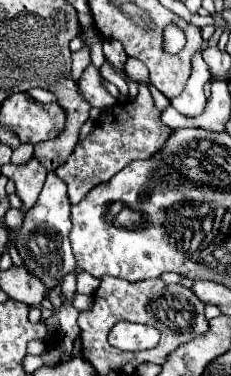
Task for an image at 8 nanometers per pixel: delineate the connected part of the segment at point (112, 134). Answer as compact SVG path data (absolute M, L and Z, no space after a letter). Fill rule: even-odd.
M140 85L140 93L136 99L102 109L98 119L104 121L96 125L88 139L78 143L74 153L66 159L66 163L58 165L56 169L56 173L68 183L68 195L72 205L80 203L86 197L86 193L96 187L96 183L110 181L128 163L136 159L150 159L150 155L162 151L166 139L170 139L170 131L174 131L160 123L160 111L156 109L146 85Z

